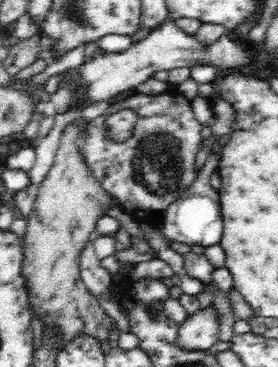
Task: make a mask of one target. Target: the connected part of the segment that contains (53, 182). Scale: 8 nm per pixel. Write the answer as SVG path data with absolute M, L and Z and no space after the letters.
M78 121L64 128L55 161L38 185L35 206L24 234L22 273L30 293L34 319L42 320L43 327L48 323L62 325L65 344L77 333L86 333L100 341L108 340L110 329L116 327L114 319L100 307L98 298L80 277L79 252L90 242L89 236L98 220L106 214L106 208L113 207L111 195L107 196L101 181L90 171L85 158L85 142L84 123Z

